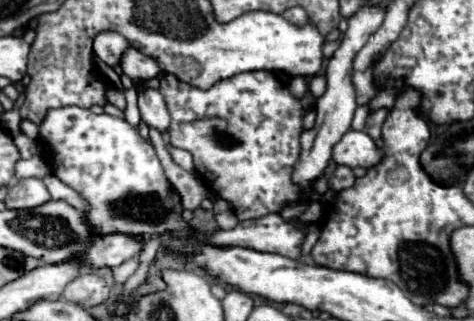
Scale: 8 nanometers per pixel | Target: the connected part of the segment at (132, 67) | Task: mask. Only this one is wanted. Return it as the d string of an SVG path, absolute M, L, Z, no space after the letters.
M128 47L124 51L124 57L120 59L120 67L130 79L154 79L160 73L158 63L134 47Z

